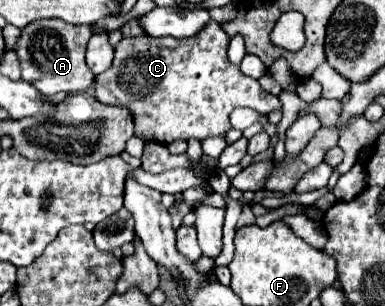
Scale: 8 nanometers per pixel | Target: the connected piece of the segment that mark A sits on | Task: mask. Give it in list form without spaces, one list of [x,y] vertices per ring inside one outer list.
[[[38,19],[22,29],[16,43],[16,53],[22,65],[22,79],[32,83],[42,95],[64,91],[68,95],[86,91],[94,83],[94,73],[88,71],[84,53],[92,37],[92,25],[68,25],[62,19]]]

